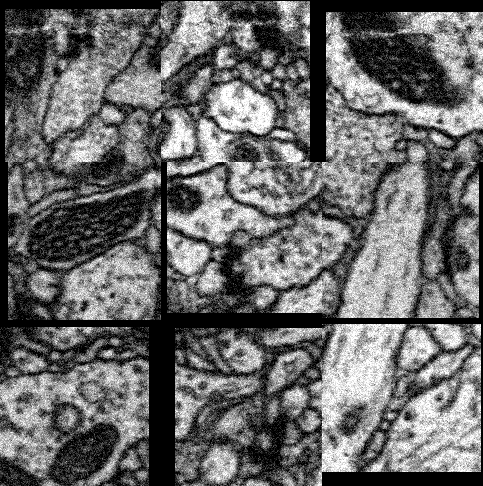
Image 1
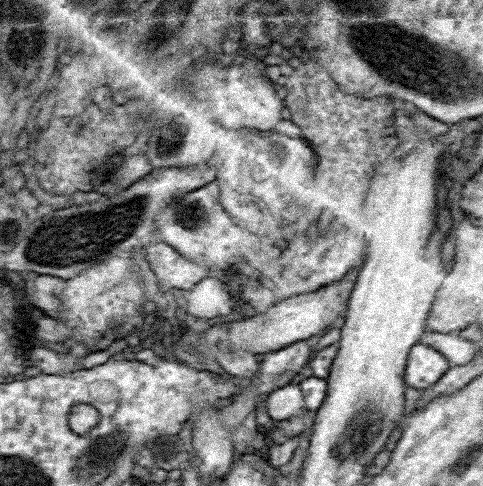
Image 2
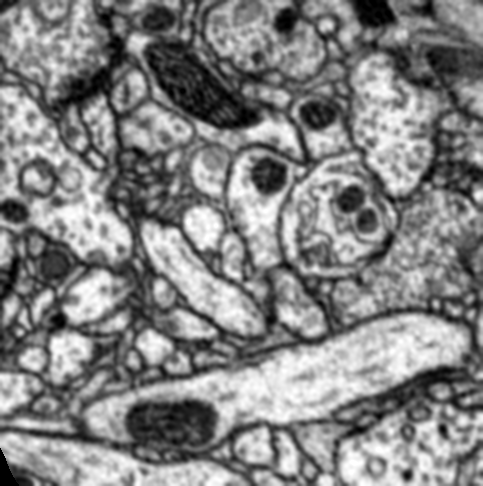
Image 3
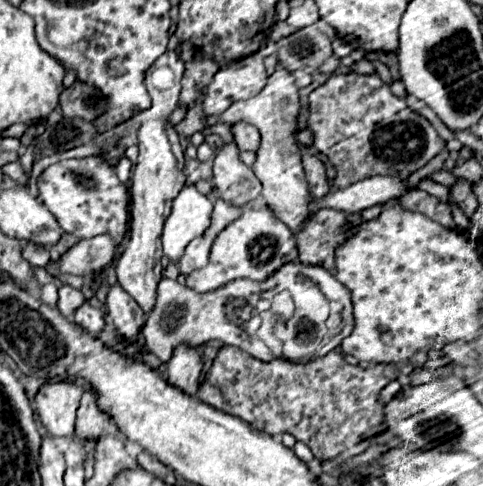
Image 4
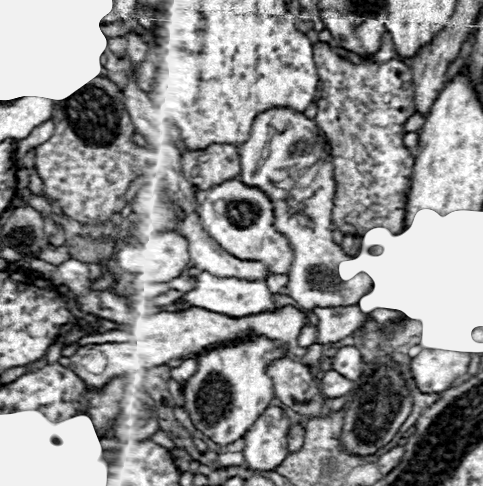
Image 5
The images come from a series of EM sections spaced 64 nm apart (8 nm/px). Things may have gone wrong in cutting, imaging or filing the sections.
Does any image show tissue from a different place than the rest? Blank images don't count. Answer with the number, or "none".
none

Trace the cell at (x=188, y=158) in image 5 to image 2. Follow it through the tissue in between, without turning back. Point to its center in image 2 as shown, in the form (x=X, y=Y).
(x=183, y=141)

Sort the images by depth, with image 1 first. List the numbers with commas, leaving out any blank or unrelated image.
1, 2, 3, 4, 5

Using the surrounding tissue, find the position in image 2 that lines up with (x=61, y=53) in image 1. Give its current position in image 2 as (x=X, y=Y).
(x=61, y=47)

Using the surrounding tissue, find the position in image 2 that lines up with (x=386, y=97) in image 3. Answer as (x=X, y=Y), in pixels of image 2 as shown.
(x=180, y=70)

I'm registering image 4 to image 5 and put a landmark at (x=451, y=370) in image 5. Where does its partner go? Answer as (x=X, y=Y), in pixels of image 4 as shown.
(x=53, y=416)

